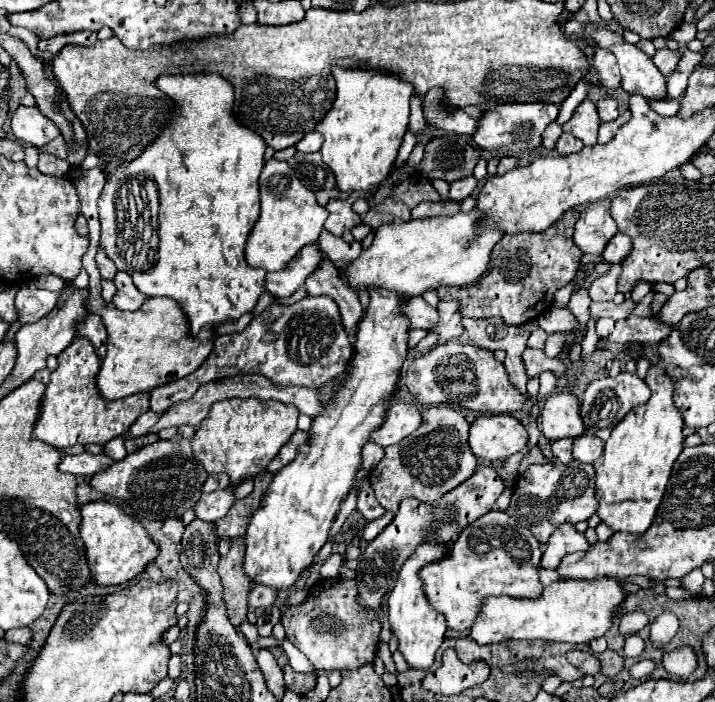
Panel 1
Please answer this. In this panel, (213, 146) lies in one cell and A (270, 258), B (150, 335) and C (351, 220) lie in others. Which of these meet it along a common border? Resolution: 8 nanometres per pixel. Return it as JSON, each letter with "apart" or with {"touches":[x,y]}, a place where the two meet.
{"A":{"touches":[254,224]},"B":{"touches":[184,313]},"C":"apart"}

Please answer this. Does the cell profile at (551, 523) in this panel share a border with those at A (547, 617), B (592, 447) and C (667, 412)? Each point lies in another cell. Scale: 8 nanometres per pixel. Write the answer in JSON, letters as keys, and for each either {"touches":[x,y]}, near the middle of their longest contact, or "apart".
{"A":"apart","B":{"touches":[583,462]},"C":{"touches":[594,489]}}

